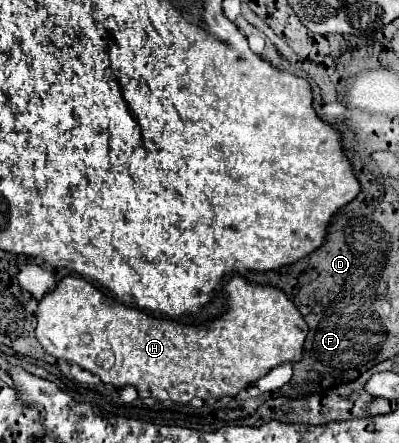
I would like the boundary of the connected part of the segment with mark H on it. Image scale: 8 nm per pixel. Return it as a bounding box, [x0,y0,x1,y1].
[36,275,308,403]

